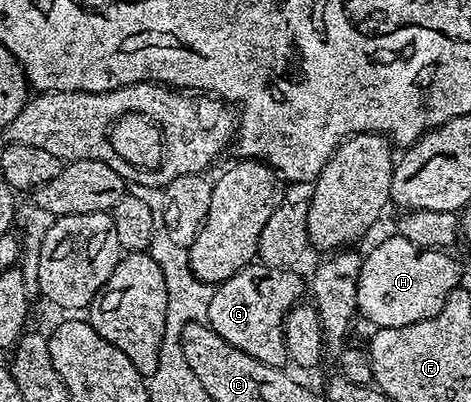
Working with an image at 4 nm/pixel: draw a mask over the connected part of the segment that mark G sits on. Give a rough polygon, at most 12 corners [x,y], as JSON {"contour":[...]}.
{"contour":[[246,265],[214,288],[207,324],[268,365],[290,360],[300,275]]}

